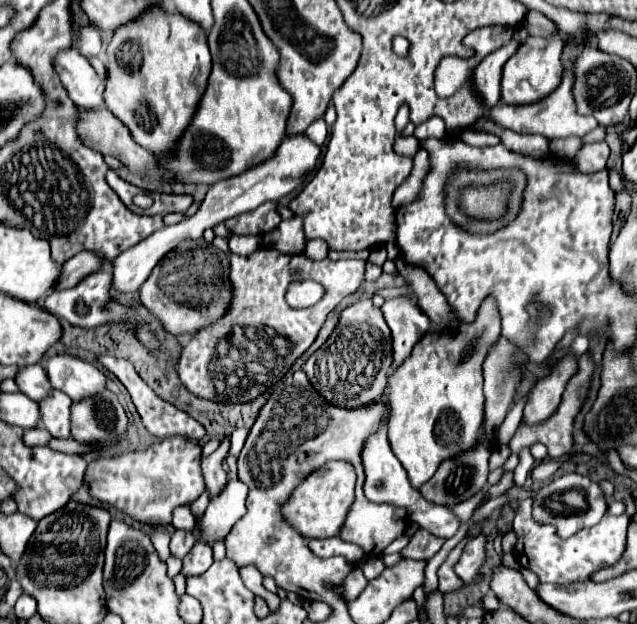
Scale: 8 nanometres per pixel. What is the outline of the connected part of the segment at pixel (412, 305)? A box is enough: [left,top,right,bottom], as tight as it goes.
[382,293,432,363]

